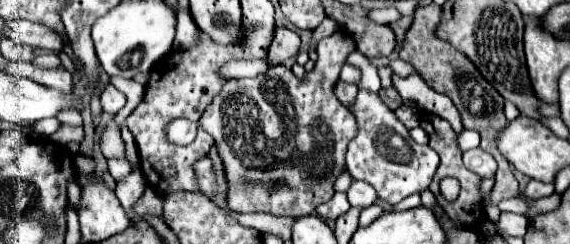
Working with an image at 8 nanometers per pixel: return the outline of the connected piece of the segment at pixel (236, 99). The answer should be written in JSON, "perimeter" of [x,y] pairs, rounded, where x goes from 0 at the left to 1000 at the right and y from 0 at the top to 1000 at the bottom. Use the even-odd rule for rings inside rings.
{"perimeter":[[[591,127],[570,160],[563,160],[554,193],[558,221],[553,283],[537,299],[532,324],[518,316],[511,283],[500,266],[479,266],[468,283],[468,299],[451,307],[444,324],[416,324],[391,348],[388,381],[363,430],[349,512],[377,570],[381,627],[391,660],[391,701],[398,734],[398,840],[409,865],[419,873],[475,873],[475,881],[496,881],[496,889],[525,889],[553,873],[553,857],[577,824],[577,807],[588,791],[584,750],[588,734],[605,701],[605,627],[616,561],[626,553],[626,504],[619,463],[595,430],[595,406],[588,398],[588,340],[595,324],[598,266],[605,258],[609,225],[619,217],[623,168],[605,143],[602,127]],[[549,619],[553,701],[535,701],[532,660],[542,652]],[[437,660],[458,660],[451,684],[458,684],[461,717],[451,742],[437,742]],[[461,660],[475,660],[475,684],[465,684]]]}

